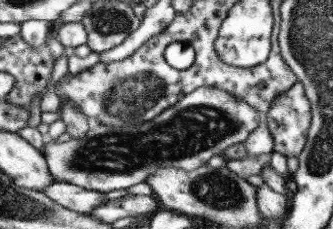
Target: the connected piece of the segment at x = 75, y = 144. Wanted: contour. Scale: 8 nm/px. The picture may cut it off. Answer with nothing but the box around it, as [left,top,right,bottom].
[43,87,262,193]

